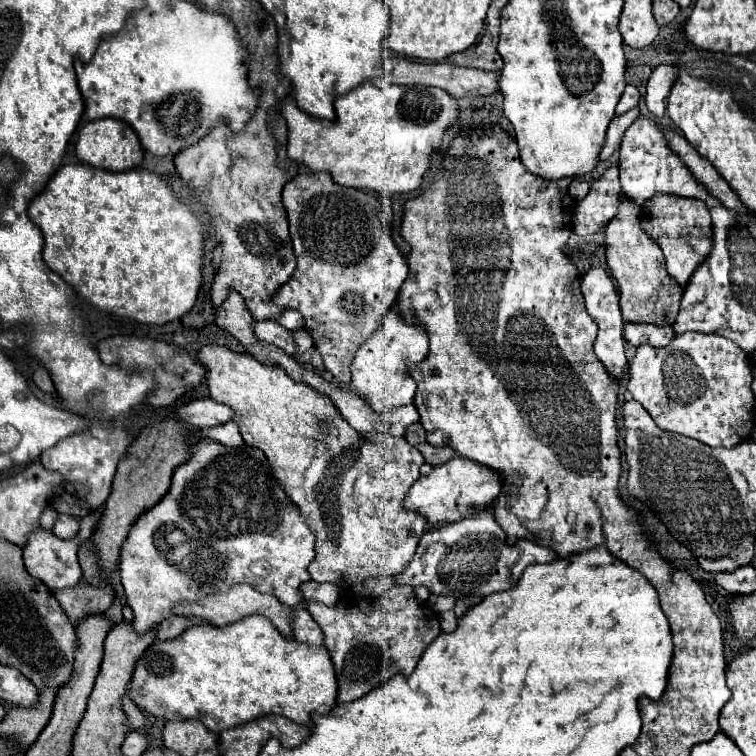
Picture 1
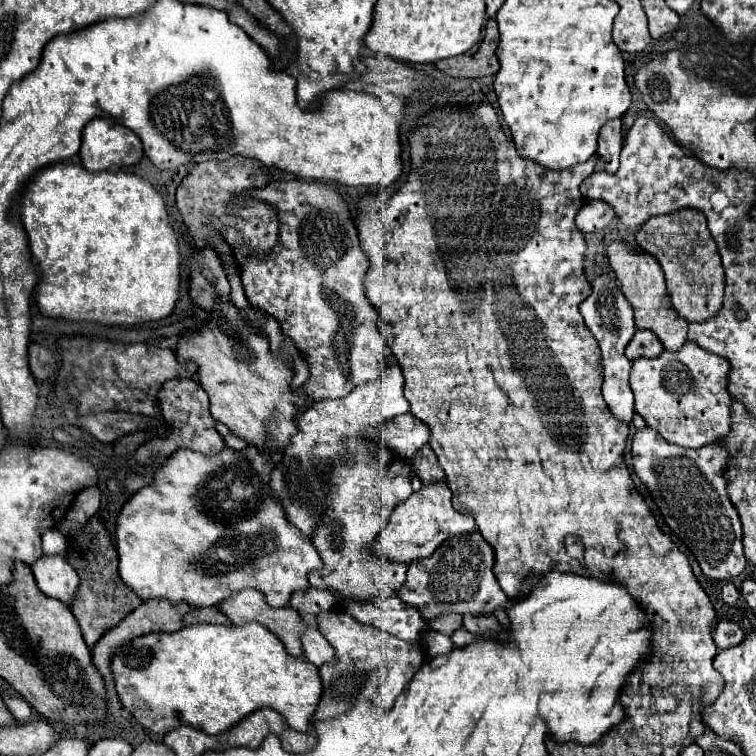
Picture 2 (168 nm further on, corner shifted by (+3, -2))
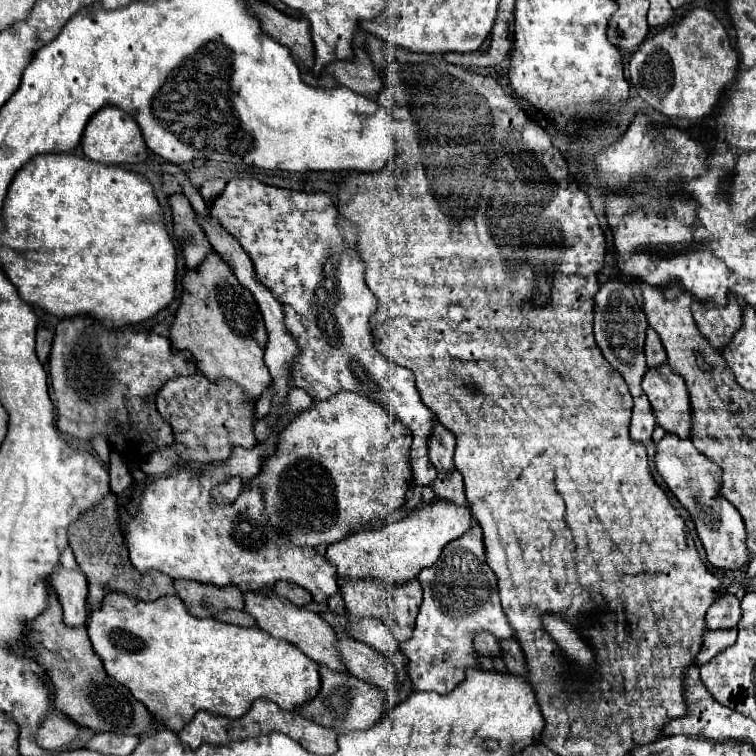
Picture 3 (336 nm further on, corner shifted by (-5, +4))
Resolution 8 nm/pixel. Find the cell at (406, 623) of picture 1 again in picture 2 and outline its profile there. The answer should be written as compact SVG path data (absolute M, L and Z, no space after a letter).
M331 609L321 615L319 631L323 637L335 647L337 661L319 667L319 675L323 681L323 695L317 705L317 711L311 717L311 723L333 719L335 715L343 715L355 707L359 701L369 701L375 707L389 711L395 699L405 691L407 683L413 679L415 671L425 661L425 653L419 643L403 643L401 639L373 627L359 625L351 615Z

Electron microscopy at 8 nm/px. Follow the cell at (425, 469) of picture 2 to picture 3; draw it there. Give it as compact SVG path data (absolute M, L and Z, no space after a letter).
M457 469L437 475L437 479L431 483L431 487L435 491L435 497L443 497L443 499L449 499L457 505L467 507L467 499L463 493L463 477Z

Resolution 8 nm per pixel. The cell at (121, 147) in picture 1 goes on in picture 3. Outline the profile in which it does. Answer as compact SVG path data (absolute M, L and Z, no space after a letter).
M103 107L91 121L87 123L87 129L83 133L81 141L83 153L103 165L121 165L121 163L141 163L147 159L147 145L143 141L139 125L127 115L125 111L117 107Z

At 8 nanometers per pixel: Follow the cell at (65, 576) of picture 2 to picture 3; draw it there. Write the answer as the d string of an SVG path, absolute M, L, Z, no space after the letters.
M57 565L51 573L51 585L59 595L63 607L63 621L67 625L87 623L87 577L79 569L67 569Z

